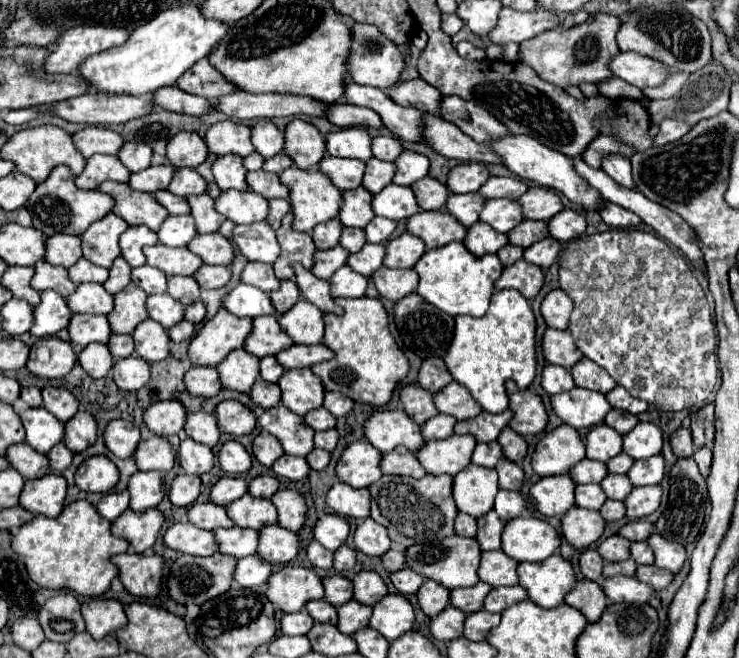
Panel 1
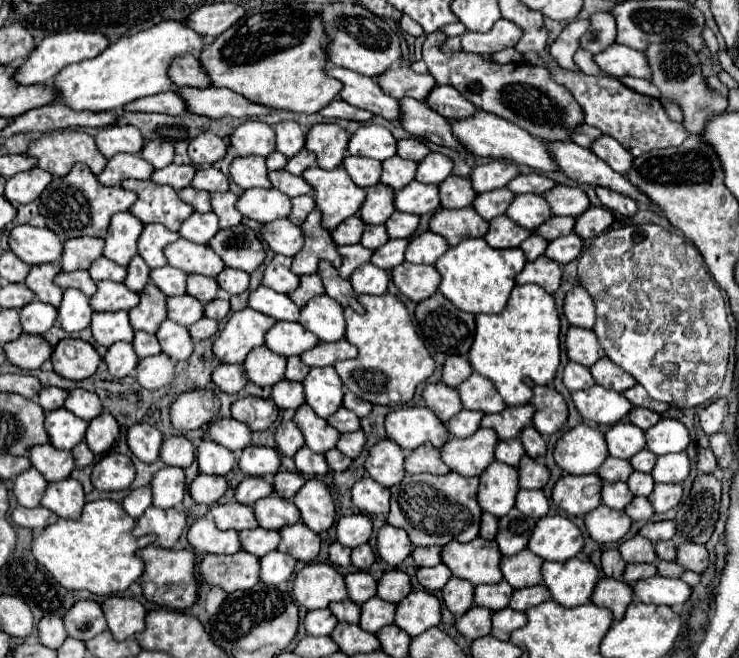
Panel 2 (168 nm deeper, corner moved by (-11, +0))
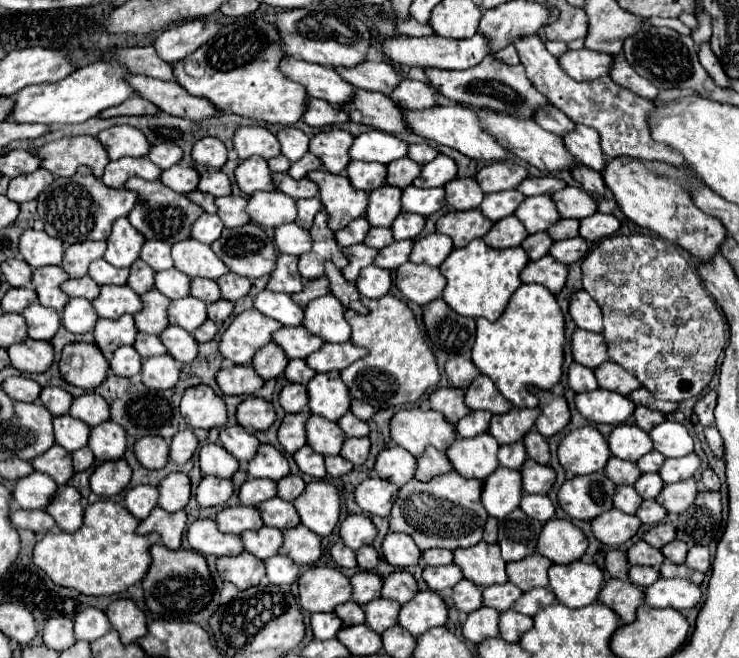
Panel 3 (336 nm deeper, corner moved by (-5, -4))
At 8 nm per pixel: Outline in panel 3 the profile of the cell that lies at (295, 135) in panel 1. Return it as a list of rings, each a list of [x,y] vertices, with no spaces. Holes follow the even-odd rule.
[[[343,129],[321,131],[311,139],[309,151],[323,161],[323,167],[331,173],[343,173],[349,165],[349,147],[353,145],[353,135]]]

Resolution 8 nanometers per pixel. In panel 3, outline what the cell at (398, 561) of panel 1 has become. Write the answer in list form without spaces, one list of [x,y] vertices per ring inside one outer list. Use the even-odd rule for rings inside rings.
[[[429,549],[423,553],[423,563],[427,563],[427,565],[449,565],[449,563],[453,563],[453,551]]]

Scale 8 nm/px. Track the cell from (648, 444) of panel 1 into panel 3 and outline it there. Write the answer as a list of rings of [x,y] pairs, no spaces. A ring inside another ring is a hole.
[[[665,421],[653,427],[649,435],[655,443],[655,451],[663,453],[665,457],[683,457],[693,451],[693,437],[689,435],[687,427],[677,421]]]

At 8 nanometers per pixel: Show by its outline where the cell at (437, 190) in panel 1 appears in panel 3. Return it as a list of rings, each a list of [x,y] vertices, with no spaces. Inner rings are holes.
[[[457,177],[451,183],[445,185],[445,199],[447,205],[455,211],[467,211],[477,209],[483,201],[485,193],[481,191],[479,183],[475,179]]]

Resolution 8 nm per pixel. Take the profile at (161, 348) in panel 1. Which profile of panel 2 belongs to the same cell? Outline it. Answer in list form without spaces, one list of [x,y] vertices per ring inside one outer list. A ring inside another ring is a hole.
[[[165,319],[157,329],[157,339],[161,343],[161,351],[169,355],[173,361],[183,361],[193,353],[193,341],[187,327],[177,325]]]

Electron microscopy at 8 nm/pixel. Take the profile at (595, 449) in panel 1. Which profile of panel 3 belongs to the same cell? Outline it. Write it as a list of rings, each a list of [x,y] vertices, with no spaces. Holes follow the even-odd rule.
[[[619,425],[609,435],[609,447],[615,457],[629,455],[629,461],[637,461],[641,455],[653,451],[653,441],[637,425]]]

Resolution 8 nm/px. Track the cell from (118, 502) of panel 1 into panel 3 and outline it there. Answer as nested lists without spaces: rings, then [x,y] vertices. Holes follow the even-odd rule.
[[[137,485],[137,487],[127,491],[125,507],[137,519],[145,519],[157,507],[157,499],[159,499],[159,489],[157,487],[153,487],[153,485]]]

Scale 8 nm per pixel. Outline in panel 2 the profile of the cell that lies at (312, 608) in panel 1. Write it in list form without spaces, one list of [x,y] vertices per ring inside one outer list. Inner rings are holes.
[[[341,601],[341,603],[331,603],[331,613],[337,617],[337,621],[345,623],[359,623],[359,605],[353,601]]]

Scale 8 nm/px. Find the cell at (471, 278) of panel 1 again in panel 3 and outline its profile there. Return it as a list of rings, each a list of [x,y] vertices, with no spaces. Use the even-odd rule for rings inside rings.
[[[473,239],[467,247],[455,249],[441,265],[441,273],[447,279],[447,287],[443,291],[445,303],[465,317],[485,317],[489,321],[497,321],[505,311],[511,295],[521,285],[519,273],[529,263],[523,247],[511,249],[491,249],[483,239]]]

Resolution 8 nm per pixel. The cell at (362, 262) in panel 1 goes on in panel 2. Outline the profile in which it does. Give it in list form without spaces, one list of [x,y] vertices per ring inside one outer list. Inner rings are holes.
[[[389,239],[385,245],[381,245],[379,249],[373,251],[371,263],[385,271],[391,271],[393,267],[397,267],[399,263],[405,261],[403,255],[405,255],[407,243],[409,243],[409,239]]]

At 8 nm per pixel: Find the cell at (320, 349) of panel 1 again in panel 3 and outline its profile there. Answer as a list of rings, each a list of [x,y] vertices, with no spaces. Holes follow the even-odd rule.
[[[351,341],[347,343],[323,343],[321,351],[315,351],[313,355],[307,357],[307,365],[315,369],[317,373],[327,373],[327,371],[341,371],[349,367],[353,361],[363,359],[367,351],[363,347],[355,347]]]

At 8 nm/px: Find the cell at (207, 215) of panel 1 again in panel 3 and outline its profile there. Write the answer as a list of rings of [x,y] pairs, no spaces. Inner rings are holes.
[[[217,197],[215,205],[219,207],[219,217],[225,223],[225,227],[243,227],[245,223],[249,223],[249,215],[245,211],[247,199],[245,197]]]

